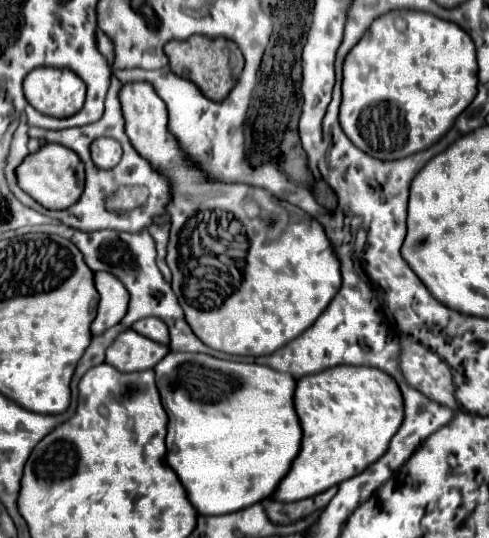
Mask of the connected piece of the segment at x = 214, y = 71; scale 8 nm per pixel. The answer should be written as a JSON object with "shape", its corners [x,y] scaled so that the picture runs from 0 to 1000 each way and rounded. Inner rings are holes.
{"shape":[[[401,63],[384,74],[348,74],[335,86],[335,97],[348,108],[352,134],[397,152],[409,164],[409,171],[438,190],[454,190],[470,175],[470,167],[487,156],[487,145],[499,126],[499,104],[491,89],[462,71],[425,71]]]}

